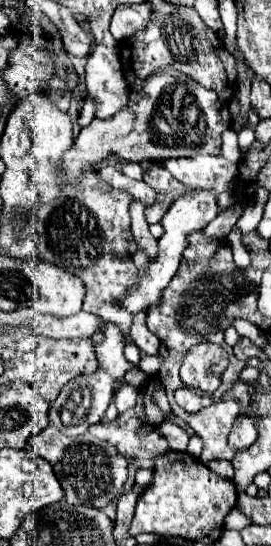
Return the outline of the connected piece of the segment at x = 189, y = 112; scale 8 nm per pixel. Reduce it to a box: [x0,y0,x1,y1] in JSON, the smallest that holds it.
[64,71,232,177]

